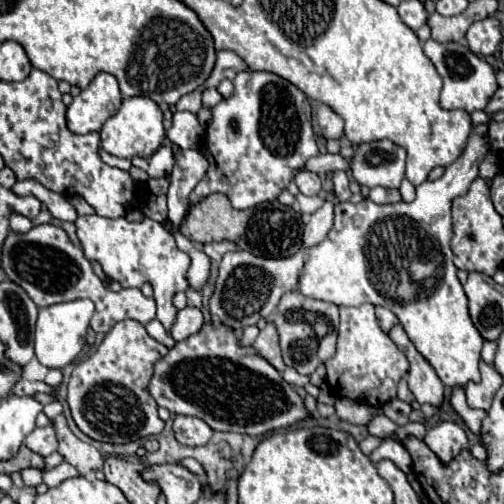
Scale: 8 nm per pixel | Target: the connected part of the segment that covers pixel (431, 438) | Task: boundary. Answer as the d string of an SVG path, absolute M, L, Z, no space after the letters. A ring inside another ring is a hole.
M440 421L436 427L428 429L428 433L424 435L424 443L444 463L454 459L464 447L468 447L468 439L466 439L464 429L456 423L450 423L450 421Z

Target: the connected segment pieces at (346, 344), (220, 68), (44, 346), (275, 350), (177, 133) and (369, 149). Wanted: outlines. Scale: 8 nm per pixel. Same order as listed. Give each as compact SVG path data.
M374 305L340 307L340 329L336 355L326 361L328 387L334 397L348 397L372 407L382 407L396 397L398 381L408 373L408 359L380 329Z
M218 51L218 59L216 59L216 65L214 65L210 79L206 81L206 87L216 87L222 79L234 79L240 71L250 71L250 69L238 53Z
M76 299L76 301L42 307L40 315L38 315L38 323L36 323L36 357L38 357L38 361L50 369L62 369L64 365L72 363L84 347L92 313L94 313L94 305L88 299Z
M266 323L266 327L260 331L258 339L254 341L256 351L270 363L274 365L278 371L282 371L286 365L282 361L282 353L280 353L280 341L278 341L278 331L272 323Z
M178 111L174 113L172 127L166 133L166 137L180 149L200 149L204 141L204 129L194 113Z
M388 139L364 143L352 157L352 175L368 187L400 187L404 179L406 151Z

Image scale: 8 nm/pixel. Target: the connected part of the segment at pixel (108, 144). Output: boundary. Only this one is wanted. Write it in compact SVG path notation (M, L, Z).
M124 97L120 111L110 117L104 127L100 129L102 147L116 157L150 157L164 141L164 127L162 127L162 111L160 107L148 97Z

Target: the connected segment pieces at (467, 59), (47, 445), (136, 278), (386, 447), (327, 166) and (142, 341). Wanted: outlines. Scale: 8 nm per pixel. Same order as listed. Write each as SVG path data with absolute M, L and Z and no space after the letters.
M428 39L422 45L422 49L424 49L424 55L428 51L428 59L434 63L434 67L438 69L438 75L444 81L442 93L440 93L442 109L464 109L468 113L472 113L476 109L486 109L490 97L498 89L498 83L496 83L494 67L484 57L478 57L476 53L470 51L470 47L466 43L458 43L458 41L438 43L438 41Z
M46 425L46 427L36 427L26 439L24 439L24 445L28 449L32 449L34 453L46 457L50 453L54 453L58 449L58 439L56 439L56 431L54 431L54 425Z
M86 215L76 219L76 235L80 239L84 257L88 261L98 261L104 273L116 279L122 287L142 287L144 283L154 287L154 301L158 305L156 319L166 327L166 331L170 331L178 311L172 305L172 297L174 293L188 289L188 281L184 281L188 253L178 249L174 237L164 229L164 225L148 217L142 221L128 221L126 217L106 219L98 215Z
M384 439L380 443L380 447L376 447L372 453L370 453L370 461L372 463L378 463L382 459L390 459L394 461L404 473L410 473L412 471L412 459L408 455L408 451L394 439Z
M326 153L326 155L318 155L312 157L312 161L308 161L306 165L308 171L314 173L334 173L334 171L348 171L350 169L350 159L342 157L340 153Z
M120 321L104 337L100 347L78 363L68 381L68 405L82 433L96 441L128 443L162 433L164 421L158 417L158 405L148 397L144 385L152 377L152 361L164 357L168 349L152 339L138 321Z

